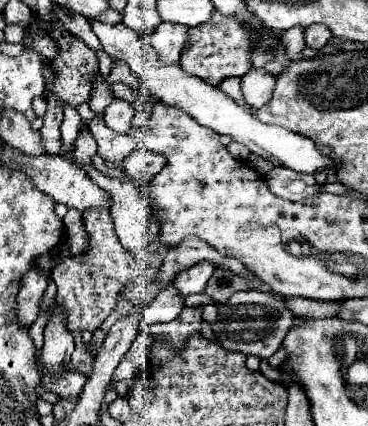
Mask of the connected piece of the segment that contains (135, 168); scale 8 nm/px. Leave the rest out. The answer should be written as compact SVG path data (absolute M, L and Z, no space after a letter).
M140 148L134 150L124 162L124 172L130 178L140 178L140 180L152 180L164 166L166 166L166 156L164 154L156 154L152 150Z

